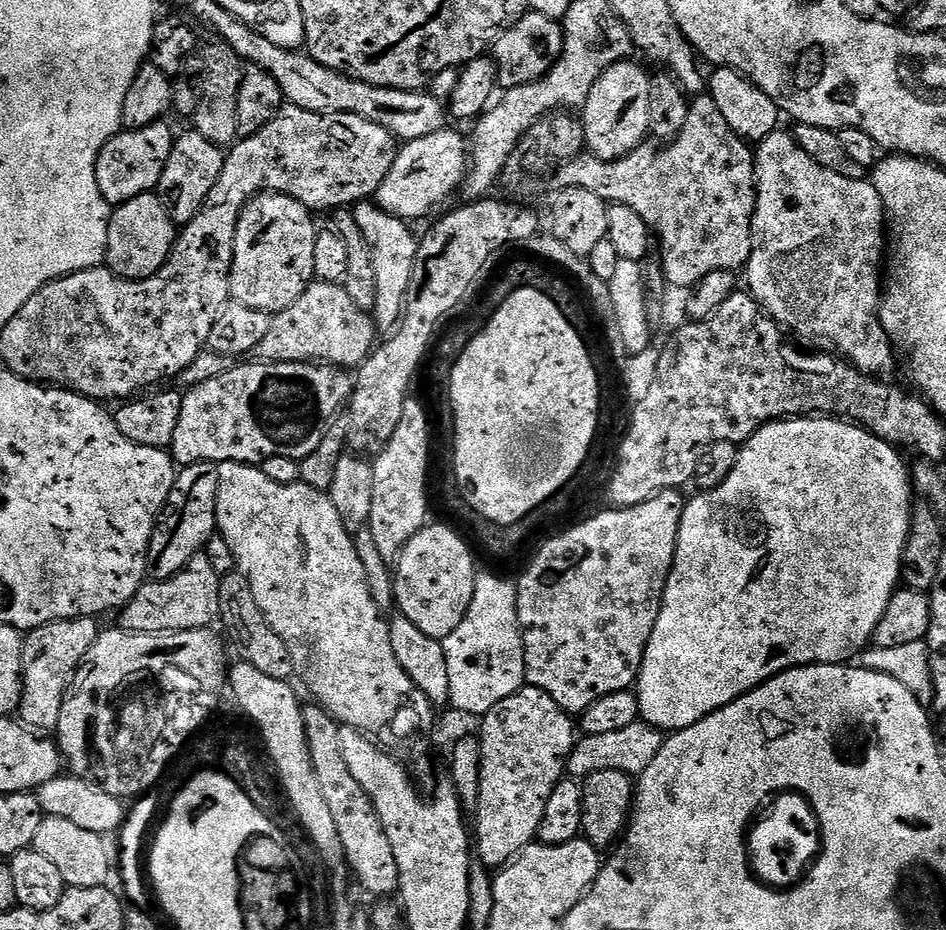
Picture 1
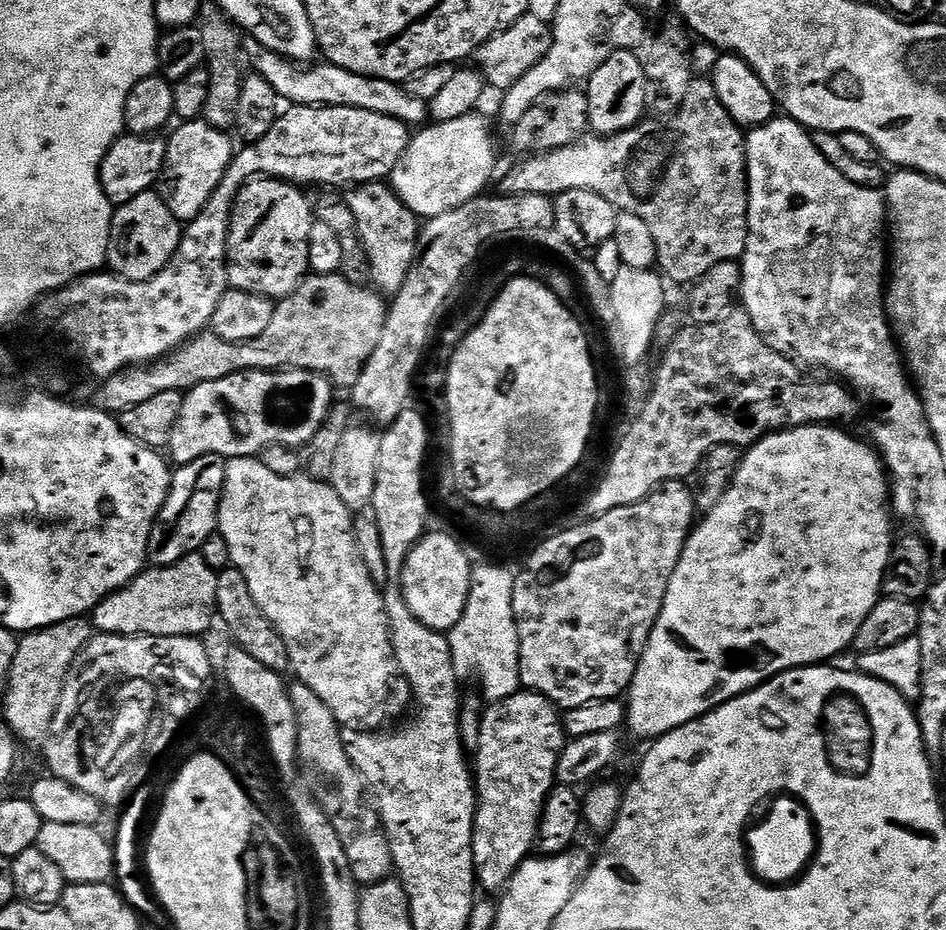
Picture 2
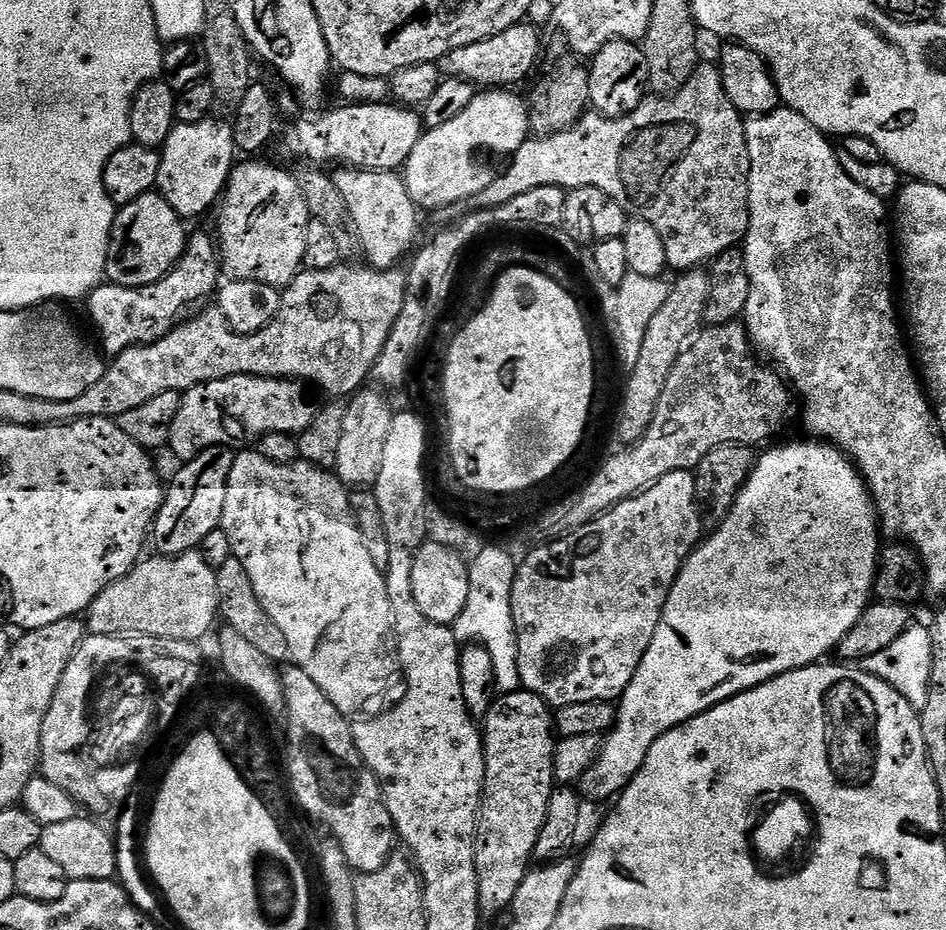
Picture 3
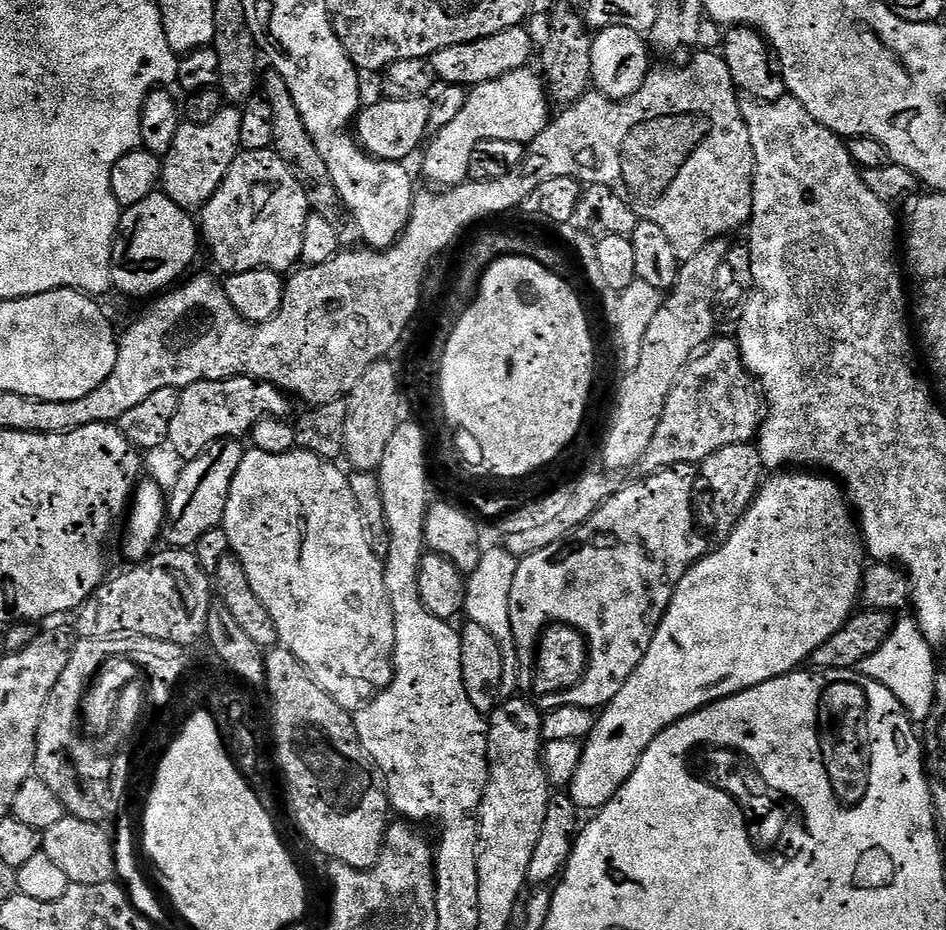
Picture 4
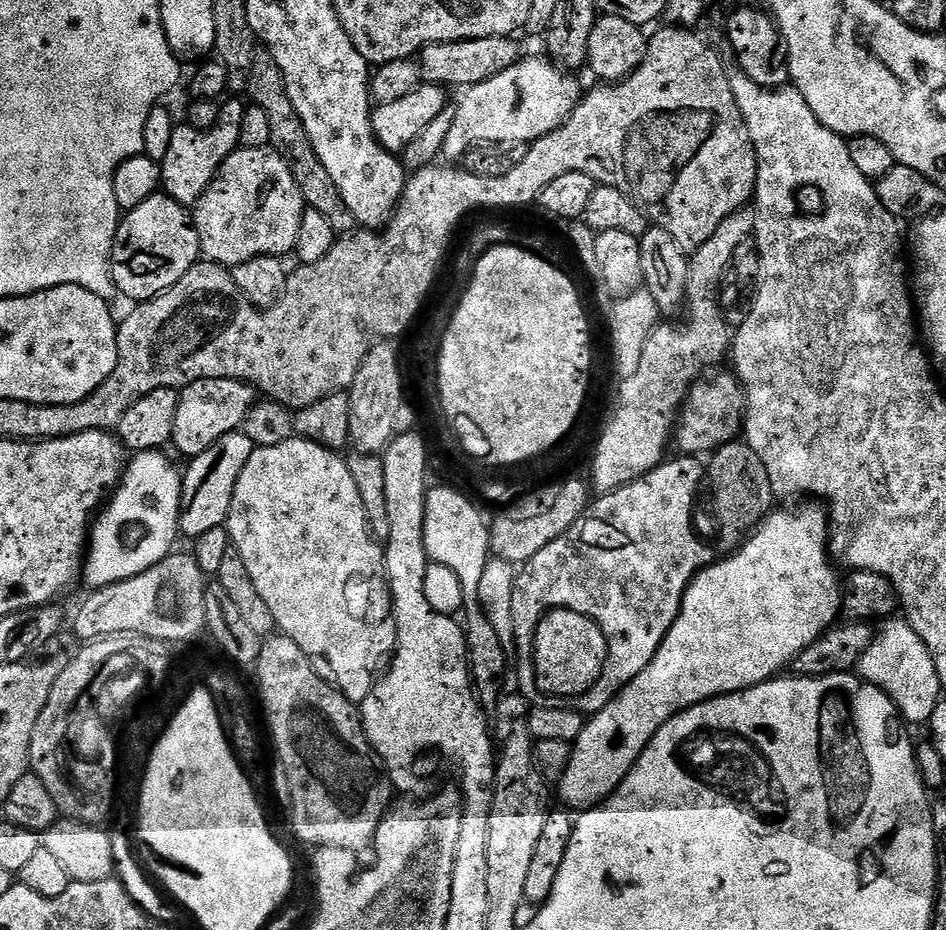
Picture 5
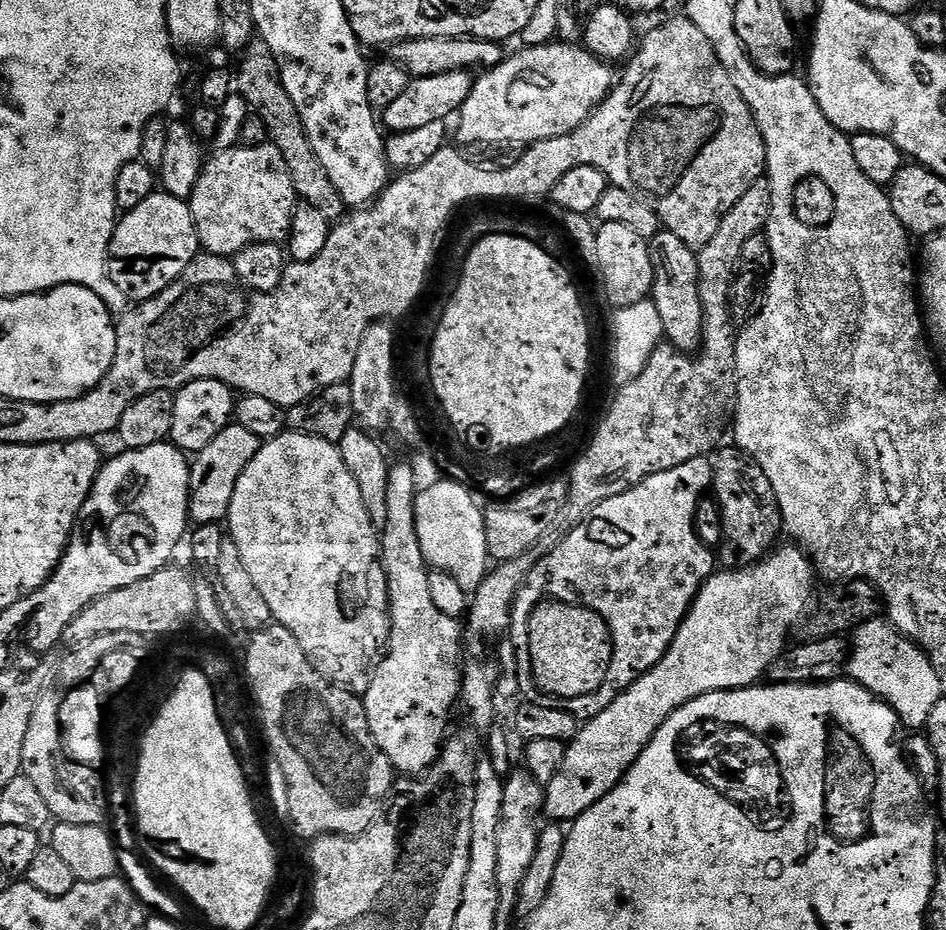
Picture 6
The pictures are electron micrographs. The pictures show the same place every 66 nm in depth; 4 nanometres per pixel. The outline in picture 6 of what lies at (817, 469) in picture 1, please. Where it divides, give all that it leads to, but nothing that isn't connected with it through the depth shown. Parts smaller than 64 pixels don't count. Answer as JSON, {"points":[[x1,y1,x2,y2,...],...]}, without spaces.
{"points":[[777,547,755,564,735,570,717,571,700,587,696,601,690,606,662,662,658,662,656,668,651,668,646,675,638,678,638,682,631,684,618,699,610,702,610,706,602,710,602,714,587,721,565,747,562,770,558,770,555,778,548,783,544,794,544,812,552,815,549,817,553,821,577,820,583,812,590,810,590,806,594,806,594,802,610,794,610,790,620,784,620,779,627,774,630,766,634,766,642,750,646,750,662,722,666,722,666,718,670,718,670,714,674,714,678,706,686,706,686,702,718,690,751,688,765,679,768,668,785,651,792,627,796,623,799,625,810,612,808,603,812,600,812,576,814,577,812,562,799,547,791,547]]}

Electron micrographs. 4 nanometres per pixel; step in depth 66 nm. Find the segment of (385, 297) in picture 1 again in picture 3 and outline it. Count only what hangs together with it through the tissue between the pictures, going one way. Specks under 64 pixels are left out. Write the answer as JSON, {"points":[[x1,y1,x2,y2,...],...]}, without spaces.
{"points":[[347,166,341,167,337,172,340,173,335,173,334,179,338,186,338,194,342,194,342,202,346,202,346,210,350,210,354,226,358,226,358,234,362,237,364,247,363,259,374,268,395,269,399,265,396,263,404,255,407,257,417,243,418,209,410,198,410,190,406,190,403,175,399,171,370,172]]}

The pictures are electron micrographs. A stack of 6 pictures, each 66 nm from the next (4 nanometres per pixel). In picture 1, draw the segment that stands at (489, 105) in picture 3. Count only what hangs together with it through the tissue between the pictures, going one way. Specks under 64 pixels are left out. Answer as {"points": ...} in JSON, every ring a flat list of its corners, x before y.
{"points":[[445,130,426,134,426,138,409,140,397,151,394,166,382,182,378,203,400,220,417,222,428,216,452,191,459,189,468,175,470,148,456,132]]}

